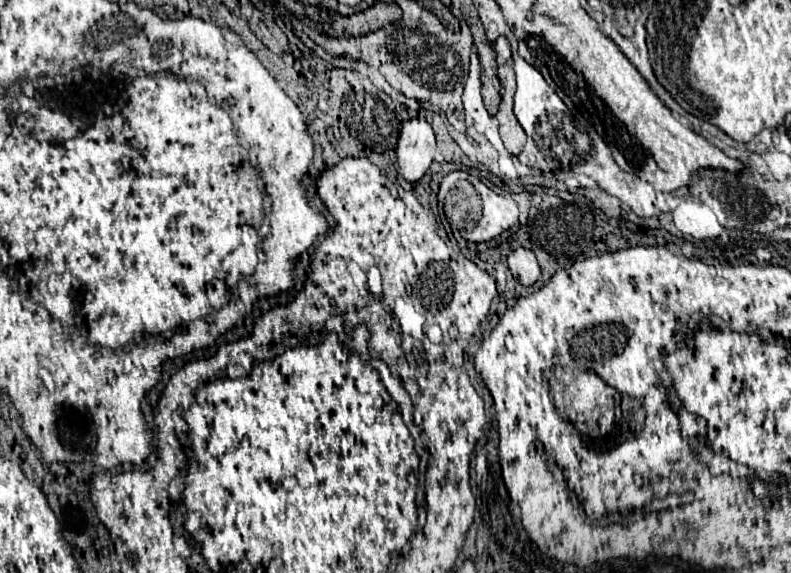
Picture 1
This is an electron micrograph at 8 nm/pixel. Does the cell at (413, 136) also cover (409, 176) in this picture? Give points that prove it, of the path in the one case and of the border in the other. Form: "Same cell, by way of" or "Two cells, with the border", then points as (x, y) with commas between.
Same cell, by way of (421, 140)

